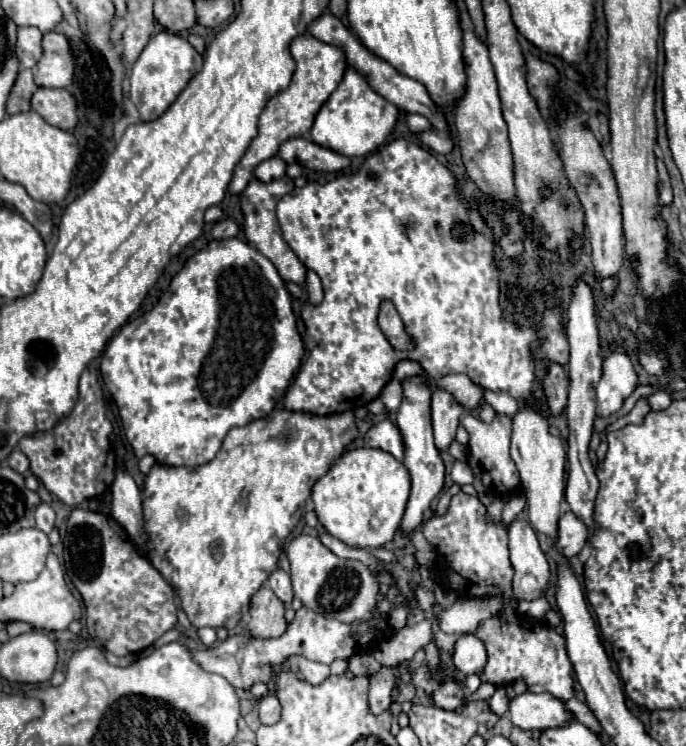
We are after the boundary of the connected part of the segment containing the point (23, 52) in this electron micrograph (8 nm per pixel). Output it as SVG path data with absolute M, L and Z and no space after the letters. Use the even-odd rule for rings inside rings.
M22 26L18 28L18 40L16 40L16 56L20 60L22 68L34 68L36 62L42 56L42 32L38 28Z

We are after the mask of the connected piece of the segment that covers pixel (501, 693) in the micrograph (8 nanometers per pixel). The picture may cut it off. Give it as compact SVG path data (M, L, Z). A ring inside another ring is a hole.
M498 688L490 700L490 706L492 706L492 712L502 716L506 710L508 710L508 700L506 700L506 690L504 688Z

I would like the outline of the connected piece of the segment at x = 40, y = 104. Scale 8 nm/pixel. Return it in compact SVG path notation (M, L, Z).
M38 88L32 94L32 108L52 126L60 130L72 130L78 122L74 98L68 90Z

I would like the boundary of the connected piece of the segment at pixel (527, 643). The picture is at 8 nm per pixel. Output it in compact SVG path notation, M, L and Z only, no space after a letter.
M506 600L500 614L480 622L474 632L484 642L488 652L488 666L480 674L480 680L494 686L508 686L516 680L524 680L530 692L550 692L564 702L574 698L574 666L566 654L566 640L540 620L528 622L516 614L514 606L514 602Z

